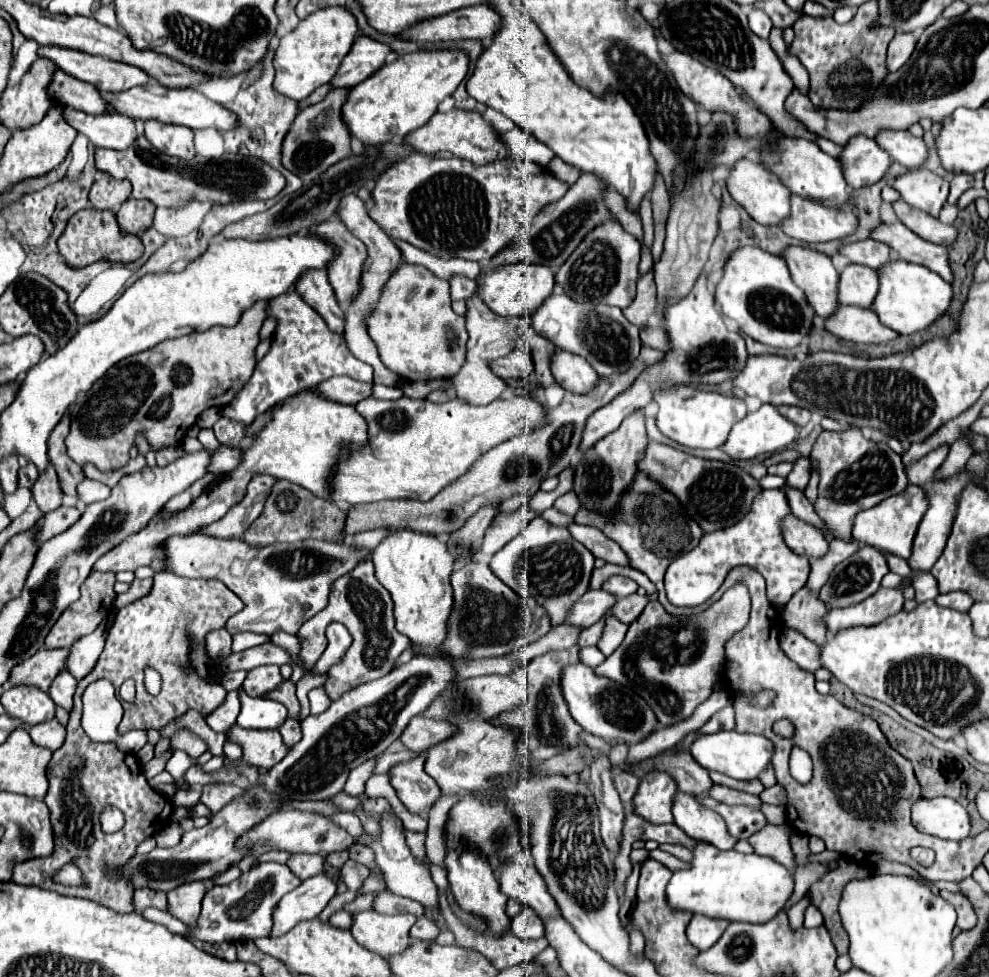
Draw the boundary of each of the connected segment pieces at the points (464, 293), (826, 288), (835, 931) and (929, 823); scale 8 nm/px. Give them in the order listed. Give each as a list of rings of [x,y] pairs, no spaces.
[[[455,274],[453,278],[449,278],[449,286],[451,286],[451,298],[453,300],[467,300],[473,292],[475,292],[475,280],[469,280],[467,276]]]
[[[799,246],[787,248],[783,252],[783,258],[791,270],[793,280],[805,292],[809,304],[823,320],[829,320],[841,306],[839,272],[831,264],[831,258]]]
[[[841,858],[839,868],[827,872],[809,890],[809,900],[813,906],[817,906],[821,910],[821,914],[825,918],[825,928],[829,930],[829,934],[833,938],[837,954],[847,954],[847,950],[849,950],[849,936],[843,928],[841,916],[837,910],[839,900],[841,900],[841,892],[851,880],[865,880],[867,872],[869,870],[861,868],[859,864]]]
[[[921,798],[911,808],[913,826],[945,840],[963,840],[971,832],[969,812],[953,798]]]

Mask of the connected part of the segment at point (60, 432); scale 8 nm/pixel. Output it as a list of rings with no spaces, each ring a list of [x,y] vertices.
[[[65,412],[61,422],[55,426],[55,430],[49,436],[49,460],[57,470],[63,492],[75,496],[77,494],[75,488],[79,482],[85,480],[85,474],[83,474],[83,468],[77,466],[65,452],[65,436],[69,434],[69,426],[71,426],[71,418],[69,418],[69,412]]]

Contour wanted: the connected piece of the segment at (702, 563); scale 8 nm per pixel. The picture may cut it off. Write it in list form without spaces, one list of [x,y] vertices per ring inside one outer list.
[[[763,490],[753,500],[753,508],[745,520],[737,522],[733,528],[725,528],[721,532],[705,534],[691,552],[677,556],[665,574],[665,590],[667,598],[673,606],[699,606],[707,602],[721,582],[725,574],[737,564],[751,564],[757,568],[763,578],[767,580],[767,600],[781,608],[785,606],[791,596],[801,590],[809,578],[809,560],[805,556],[797,556],[783,540],[781,534],[781,520],[791,512],[787,496],[783,490]]]

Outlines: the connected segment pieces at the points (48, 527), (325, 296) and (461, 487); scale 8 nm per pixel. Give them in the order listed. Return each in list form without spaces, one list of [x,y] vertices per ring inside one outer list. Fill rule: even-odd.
[[[61,506],[61,508],[45,514],[45,520],[43,520],[41,528],[39,528],[37,540],[45,542],[45,540],[49,540],[49,538],[53,538],[53,536],[57,536],[61,532],[65,532],[79,518],[81,518],[81,510],[77,506],[69,506],[69,508]]]
[[[309,272],[309,276],[305,276],[295,290],[323,316],[325,324],[335,334],[345,334],[345,312],[335,298],[335,292],[327,280],[327,272]]]
[[[643,346],[637,364],[633,364],[633,368],[625,372],[625,376],[613,376],[613,380],[599,380],[595,392],[589,396],[573,396],[571,392],[565,392],[563,402],[557,408],[549,410],[549,424],[545,428],[537,428],[537,432],[525,432],[525,436],[517,436],[489,450],[485,456],[481,456],[481,460],[477,460],[477,464],[461,480],[457,480],[457,484],[451,484],[449,488],[441,490],[429,502],[383,500],[377,504],[351,506],[347,512],[347,522],[343,532],[345,538],[351,540],[351,536],[361,530],[389,528],[389,526],[407,526],[417,532],[443,536],[459,530],[473,514],[479,512],[479,508],[487,504],[501,504],[517,494],[531,498],[547,476],[557,476],[571,466],[575,454],[579,452],[587,418],[601,406],[609,404],[619,392],[629,388],[629,384],[633,384],[633,380],[649,364],[655,364],[657,360],[661,360],[661,350]]]

